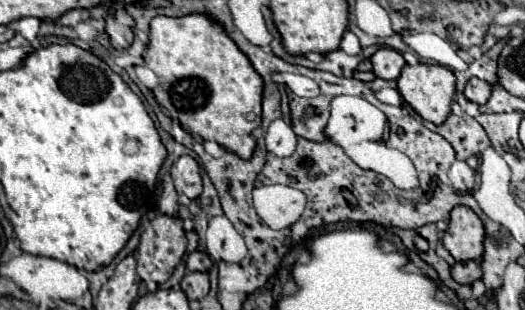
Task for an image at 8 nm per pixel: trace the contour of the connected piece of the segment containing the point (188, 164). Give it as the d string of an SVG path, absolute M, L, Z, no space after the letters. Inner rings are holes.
M184 155L180 157L172 169L172 179L176 185L178 193L184 193L188 199L196 199L202 193L202 177L200 177L200 167L196 159Z

